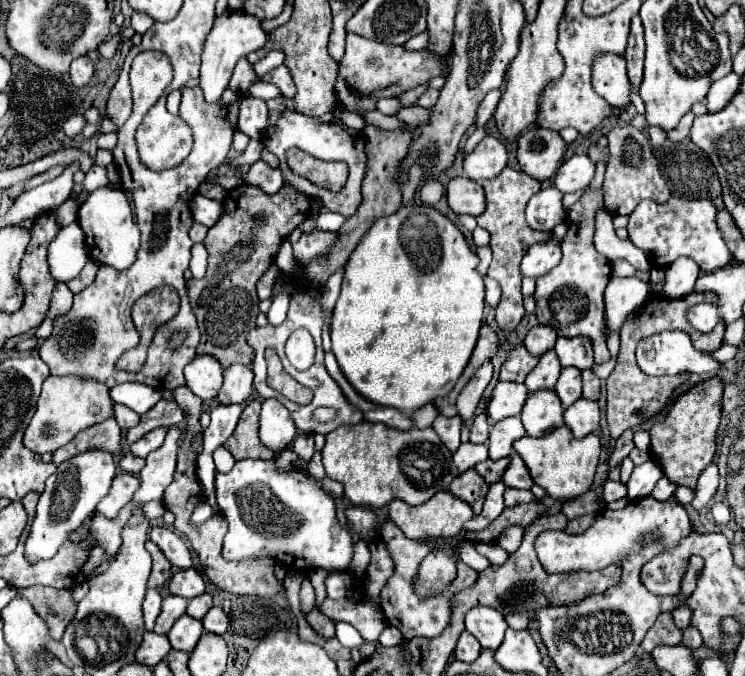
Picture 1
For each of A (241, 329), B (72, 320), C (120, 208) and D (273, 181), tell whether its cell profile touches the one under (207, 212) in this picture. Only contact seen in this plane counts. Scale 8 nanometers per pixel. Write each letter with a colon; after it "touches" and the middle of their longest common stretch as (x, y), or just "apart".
A: touches (220, 216)
B: touches (191, 209)
C: apart
D: apart

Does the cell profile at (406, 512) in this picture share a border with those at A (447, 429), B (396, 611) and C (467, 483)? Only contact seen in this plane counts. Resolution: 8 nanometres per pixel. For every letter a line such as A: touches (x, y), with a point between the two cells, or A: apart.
A: apart
B: touches (407, 536)
C: touches (461, 500)

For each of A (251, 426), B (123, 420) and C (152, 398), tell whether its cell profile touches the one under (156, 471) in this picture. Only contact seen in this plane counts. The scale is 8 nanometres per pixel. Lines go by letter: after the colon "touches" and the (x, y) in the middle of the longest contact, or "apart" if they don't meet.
A: apart
B: apart
C: apart

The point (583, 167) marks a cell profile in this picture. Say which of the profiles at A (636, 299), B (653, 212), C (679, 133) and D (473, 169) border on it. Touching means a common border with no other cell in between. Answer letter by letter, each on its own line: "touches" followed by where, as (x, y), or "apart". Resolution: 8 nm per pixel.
A: apart
B: apart
C: apart
D: apart

